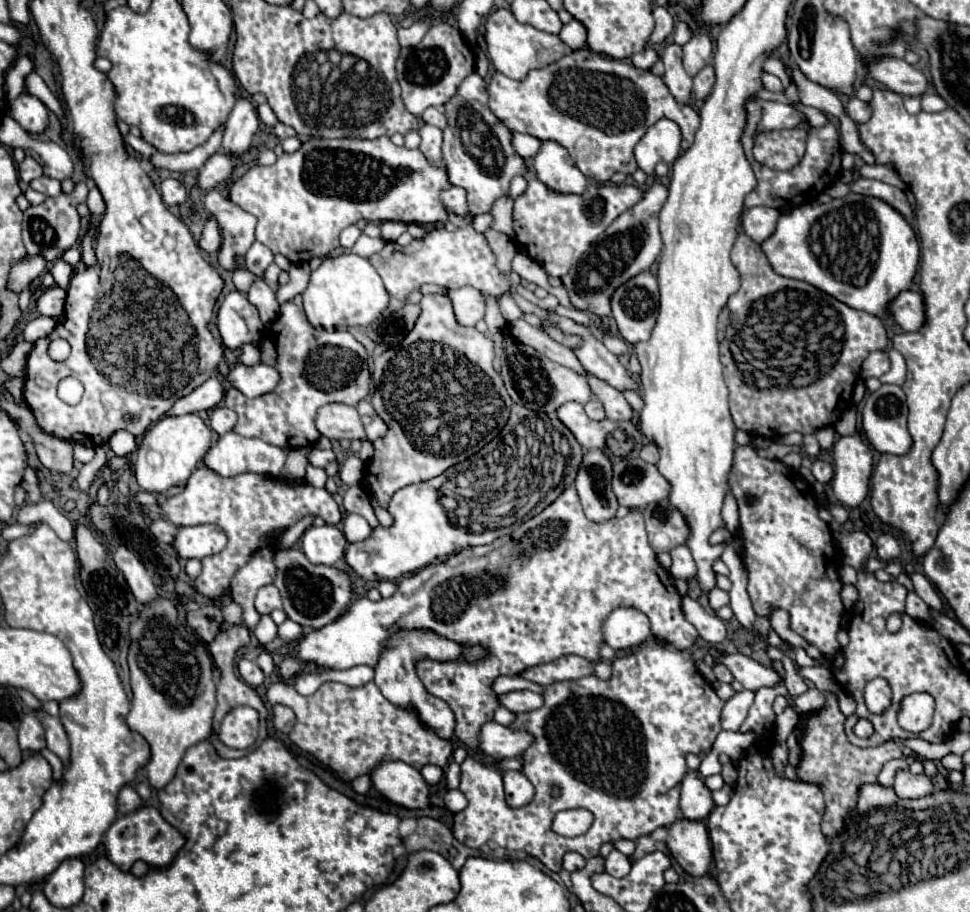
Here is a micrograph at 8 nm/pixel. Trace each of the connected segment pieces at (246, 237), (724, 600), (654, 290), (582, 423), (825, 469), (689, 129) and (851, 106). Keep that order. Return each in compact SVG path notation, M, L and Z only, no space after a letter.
M218 190L204 194L202 198L208 212L218 218L222 230L222 246L218 250L218 264L224 270L238 270L244 266L244 256L254 244L256 218L244 212L240 206L224 198Z
M714 588L714 590L708 594L708 600L710 600L710 606L712 606L714 610L720 610L722 606L728 606L728 602L730 602L728 592L724 592L724 590L720 590L720 588Z
M642 272L614 290L610 298L612 318L626 342L648 340L658 316L658 282L650 272Z
M568 402L568 404L560 406L558 418L562 420L562 424L566 428L570 428L570 432L576 436L576 440L580 442L580 446L584 450L598 448L598 450L606 452L606 442L604 442L606 434L612 432L614 428L618 428L616 422L588 418L582 404L576 404L576 402Z
M816 460L816 462L812 464L812 474L814 474L814 478L816 478L818 482L826 484L826 482L832 480L832 466L830 466L828 462L824 462L824 460Z
M588 48L574 50L572 54L562 56L558 62L542 70L530 70L530 74L524 80L512 80L496 72L492 76L492 82L488 84L488 94L490 94L490 110L510 130L532 134L540 140L560 142L564 148L568 148L572 160L582 170L582 174L600 184L608 182L614 172L632 174L638 168L634 160L634 146L656 120L670 118L680 126L684 152L692 146L694 134L700 126L700 114L690 104L682 104L674 100L674 96L670 94L668 86L660 76L652 74L650 70L638 70L622 60L594 54Z
M852 96L852 98L848 100L848 104L846 104L846 114L848 114L854 122L862 124L862 122L866 122L866 120L870 118L872 110L870 110L870 106L868 106L866 102L862 102L862 100L858 100L856 96Z

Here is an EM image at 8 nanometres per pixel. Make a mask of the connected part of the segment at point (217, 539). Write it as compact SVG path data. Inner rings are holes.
M200 524L190 528L178 528L178 536L174 540L176 552L184 558L202 560L206 556L214 556L226 548L226 534L220 526Z

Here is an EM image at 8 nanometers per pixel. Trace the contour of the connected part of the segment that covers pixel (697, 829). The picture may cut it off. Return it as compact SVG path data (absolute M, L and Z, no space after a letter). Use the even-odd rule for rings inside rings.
M676 820L668 828L666 846L674 860L694 878L708 874L712 854L710 854L710 838L706 834L706 826L702 820Z

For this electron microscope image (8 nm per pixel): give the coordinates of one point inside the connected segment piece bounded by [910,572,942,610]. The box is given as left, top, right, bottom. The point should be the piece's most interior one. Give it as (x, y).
(923, 588)

